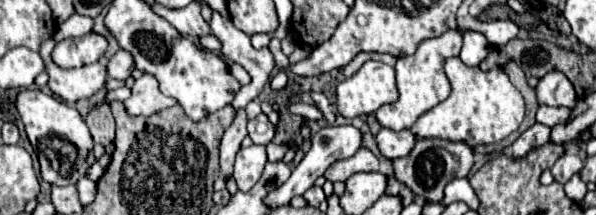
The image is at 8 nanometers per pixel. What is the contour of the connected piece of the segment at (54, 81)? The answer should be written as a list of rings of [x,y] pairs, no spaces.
[[[50,37],[40,46],[40,56],[50,76],[48,88],[66,102],[76,102],[96,94],[106,82],[106,66],[100,62],[94,62],[94,64],[88,64],[82,68],[70,68],[70,70],[58,68],[50,60],[50,52],[54,50],[55,45],[55,40]]]

